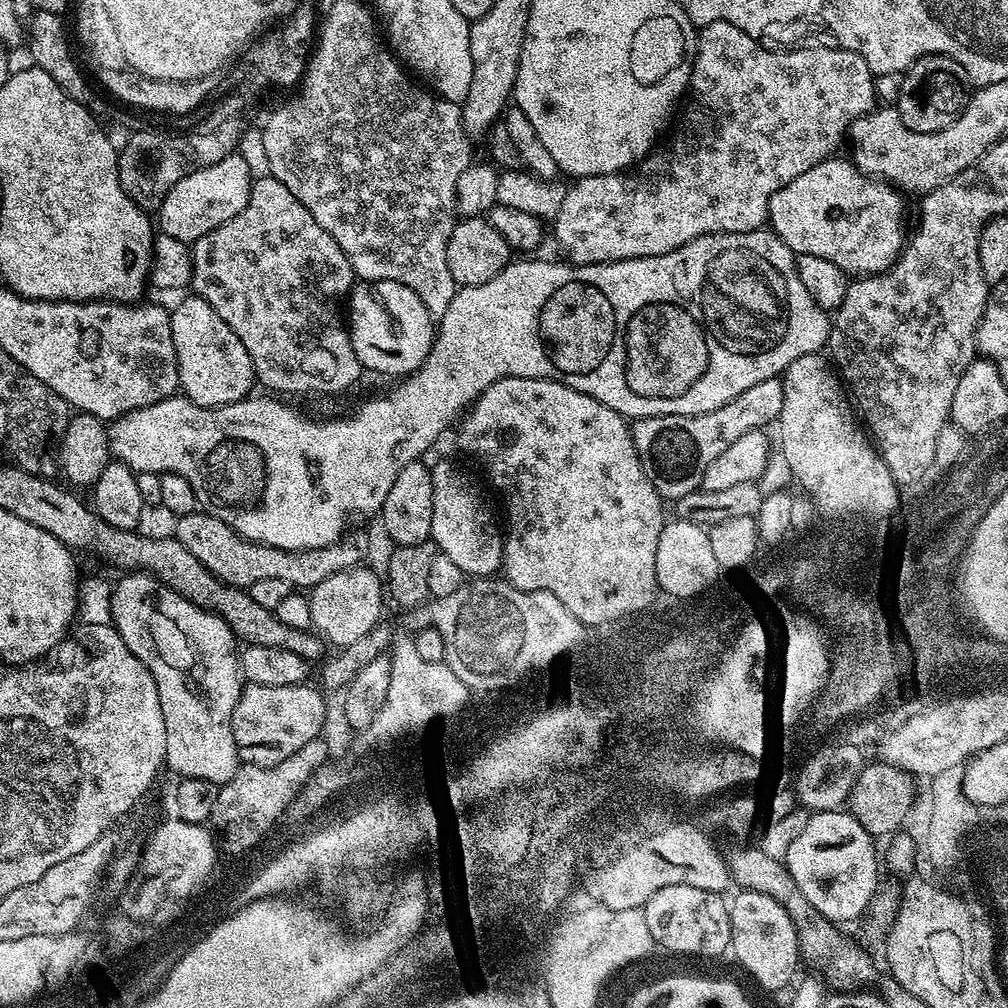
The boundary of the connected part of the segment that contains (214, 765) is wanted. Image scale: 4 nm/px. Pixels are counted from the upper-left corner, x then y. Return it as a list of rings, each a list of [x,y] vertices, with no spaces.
[[[129,571],[112,589],[112,624],[118,630],[122,642],[150,670],[158,686],[158,702],[162,702],[162,718],[166,722],[167,767],[177,772],[177,777],[205,779],[216,785],[230,781],[238,767],[234,730],[226,722],[234,714],[234,706],[240,697],[242,673],[237,656],[238,641],[228,623],[205,608],[186,599],[148,575],[147,572]]]

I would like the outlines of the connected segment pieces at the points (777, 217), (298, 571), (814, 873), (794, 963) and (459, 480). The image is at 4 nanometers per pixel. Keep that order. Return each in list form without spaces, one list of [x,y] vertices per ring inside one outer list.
[[[836,159],[823,160],[818,166],[806,170],[806,174],[798,174],[794,182],[782,186],[782,190],[770,198],[768,224],[771,231],[782,238],[782,242],[786,242],[792,252],[800,256],[814,254],[814,258],[826,258],[826,262],[834,262],[834,266],[847,272],[849,277],[859,278],[887,272],[903,252],[906,243],[905,197],[887,180],[865,176],[851,159]]]
[[[197,510],[185,516],[175,517],[176,532],[174,538],[206,566],[219,580],[225,580],[233,588],[249,589],[260,579],[278,579],[296,590],[311,590],[324,578],[338,574],[347,568],[357,567],[364,556],[364,540],[360,536],[345,535],[336,544],[325,548],[312,548],[308,552],[283,552],[277,548],[267,548],[264,544],[255,544],[245,540],[233,528],[226,526],[209,512]]]
[[[813,811],[803,833],[790,845],[789,853],[783,858],[788,865],[788,872],[794,878],[798,890],[806,894],[806,902],[818,910],[829,922],[840,920],[856,920],[869,911],[872,897],[877,895],[876,883],[880,880],[880,864],[876,861],[877,841],[852,816],[851,811],[835,812]]]
[[[740,890],[737,893],[737,896],[730,900],[728,904],[728,917],[732,927],[731,955],[736,955],[737,962],[767,990],[793,983],[797,979],[796,967],[802,964],[796,923],[793,922],[790,914],[778,901],[770,898],[770,894],[751,892],[749,890]]]
[[[440,460],[431,465],[432,485],[434,486],[434,518],[432,519],[431,543],[435,544],[439,555],[450,558],[458,570],[464,572],[468,578],[492,578],[501,571],[504,563],[504,536],[502,528],[496,525],[480,488],[459,468],[448,460]]]

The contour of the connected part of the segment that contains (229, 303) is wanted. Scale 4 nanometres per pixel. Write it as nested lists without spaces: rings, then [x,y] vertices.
[[[271,175],[253,179],[246,210],[242,210],[242,214],[230,218],[230,222],[222,222],[222,226],[218,226],[218,230],[210,230],[210,234],[202,234],[202,238],[193,240],[190,247],[192,250],[191,291],[195,295],[201,296],[206,302],[210,302],[210,306],[214,306],[218,318],[222,318],[222,322],[226,322],[226,326],[230,326],[230,330],[234,330],[234,334],[238,334],[238,338],[242,338],[242,346],[246,346],[246,350],[250,354],[257,381],[261,385],[264,383],[266,387],[273,388],[273,390],[268,390],[276,394],[284,394],[280,392],[342,392],[362,375],[360,363],[354,354],[351,335],[342,323],[342,301],[354,287],[353,266],[348,261],[348,256],[342,250],[342,246],[338,246],[338,242],[334,242],[334,238],[330,238],[330,234],[326,234],[326,230],[322,230],[322,226],[318,226],[314,214],[310,214],[310,210],[306,210],[306,206],[302,206],[302,202],[298,202],[298,198],[294,198],[294,194],[290,194],[290,190],[286,190],[286,186],[282,186],[282,182],[278,182]]]

